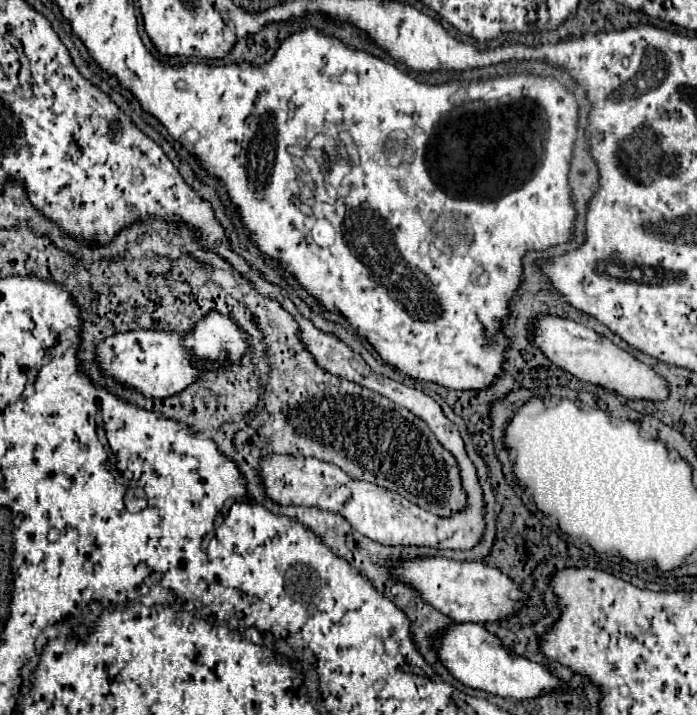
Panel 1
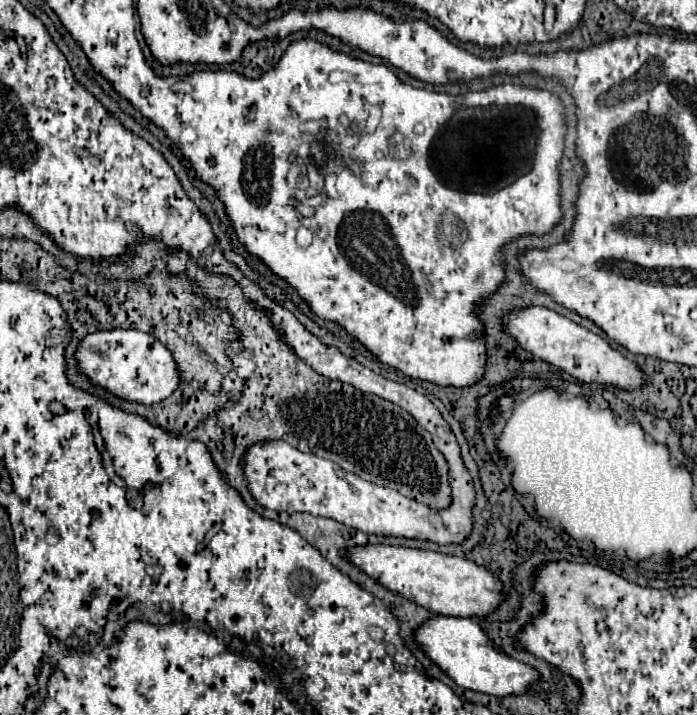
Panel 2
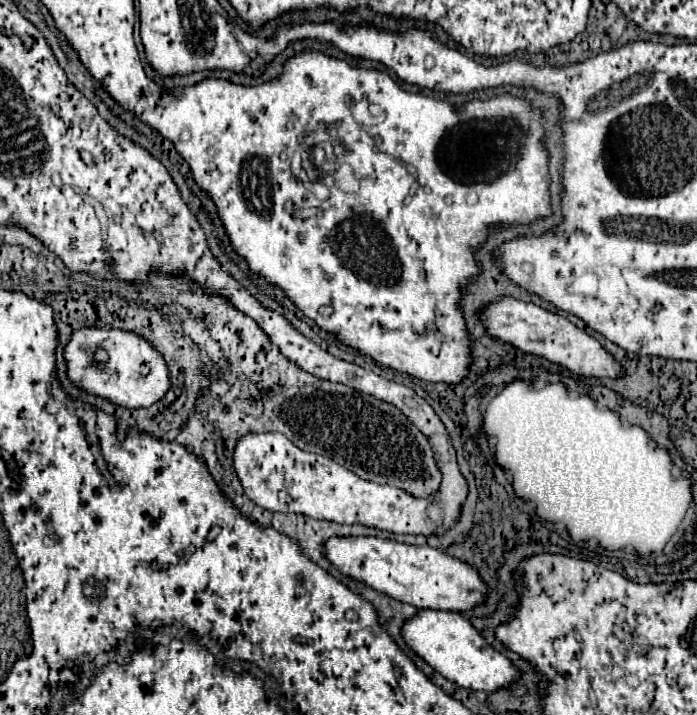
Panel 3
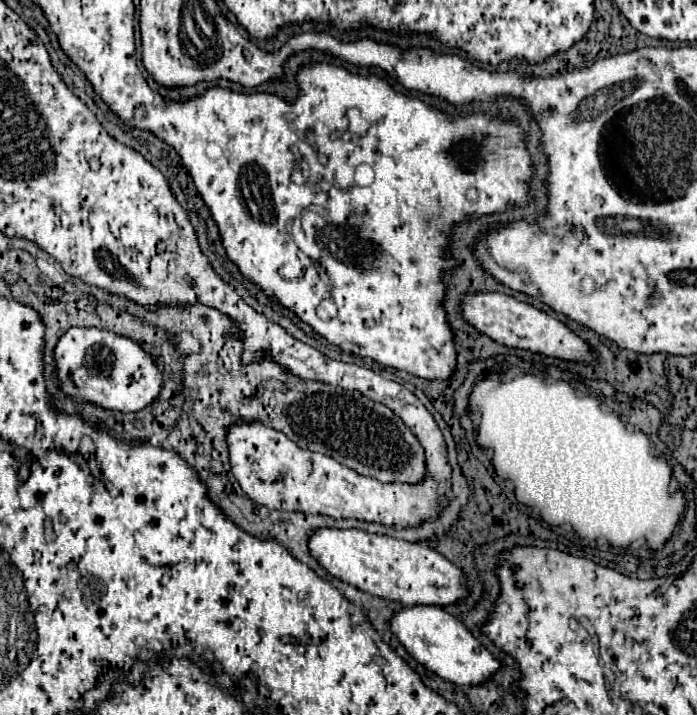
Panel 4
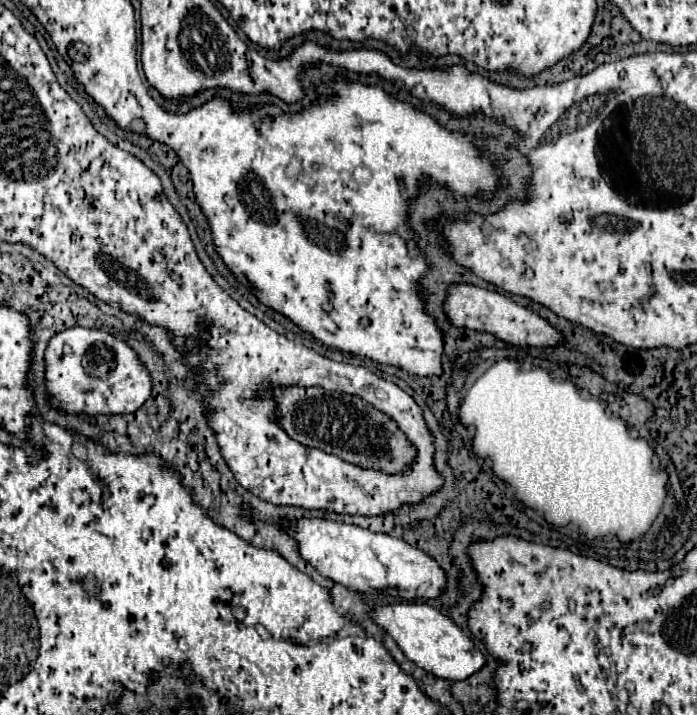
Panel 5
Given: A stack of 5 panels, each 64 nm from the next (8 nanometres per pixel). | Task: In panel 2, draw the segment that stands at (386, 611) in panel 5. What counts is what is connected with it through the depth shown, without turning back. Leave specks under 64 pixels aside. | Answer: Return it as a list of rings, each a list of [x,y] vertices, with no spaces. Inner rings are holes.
[[[432,616],[414,632],[416,644],[424,650],[424,654],[440,666],[440,670],[452,678],[458,686],[484,692],[490,696],[508,696],[508,694],[524,694],[528,686],[540,680],[540,674],[510,658],[502,650],[494,648],[492,640],[484,634],[472,618],[454,618],[454,616]]]

